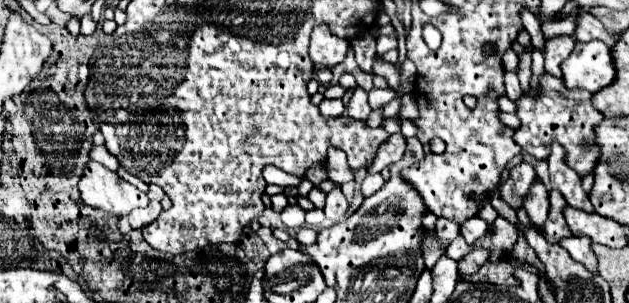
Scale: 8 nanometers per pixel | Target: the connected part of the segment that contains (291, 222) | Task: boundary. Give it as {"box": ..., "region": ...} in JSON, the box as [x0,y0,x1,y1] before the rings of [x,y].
{"box":[281,204,306,227],"region":[[[298,204],[291,206],[287,206],[283,212],[281,212],[281,220],[283,220],[283,224],[285,227],[300,227],[305,222],[306,211],[301,208]]]}

